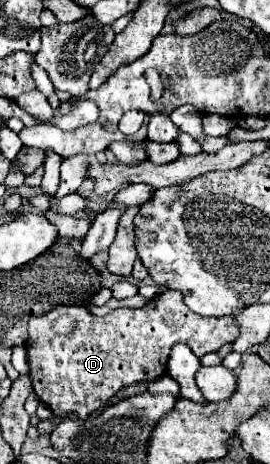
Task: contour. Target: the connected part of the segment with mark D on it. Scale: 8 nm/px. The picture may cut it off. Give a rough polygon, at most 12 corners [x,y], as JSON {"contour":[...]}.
{"contour":[[166,290],[102,318],[30,318],[36,396],[86,418],[166,374],[174,342],[200,358],[238,336]]}

